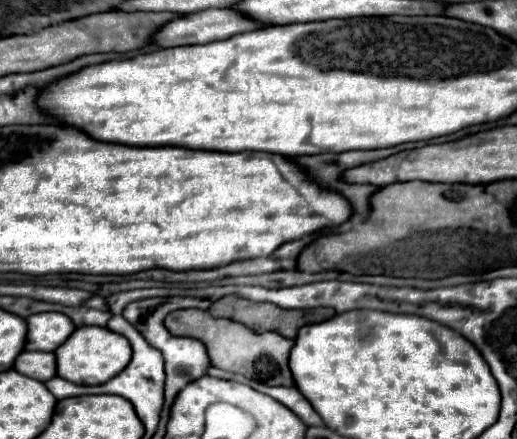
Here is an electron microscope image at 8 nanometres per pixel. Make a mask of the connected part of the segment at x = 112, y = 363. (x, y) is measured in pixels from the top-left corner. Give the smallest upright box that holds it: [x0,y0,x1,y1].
[55,326,129,384]

